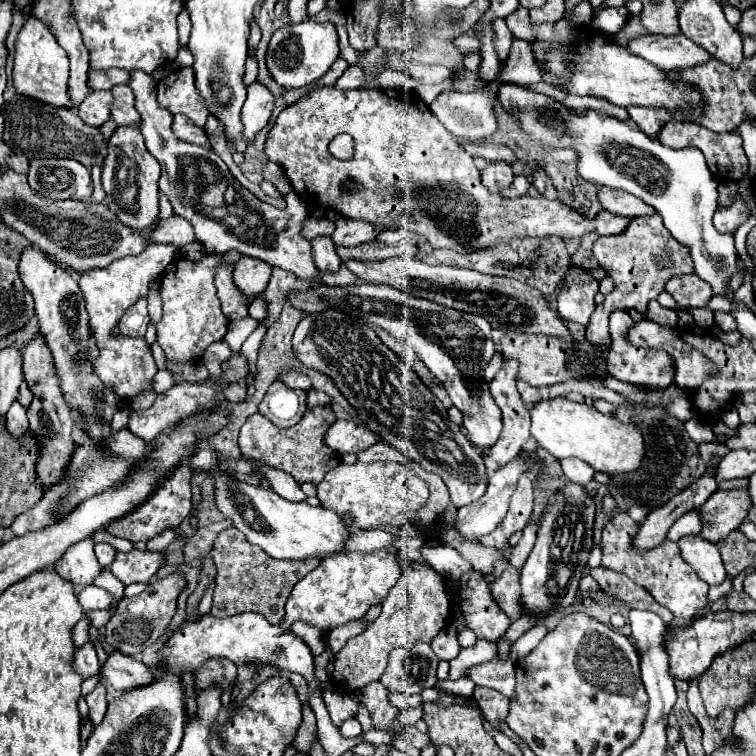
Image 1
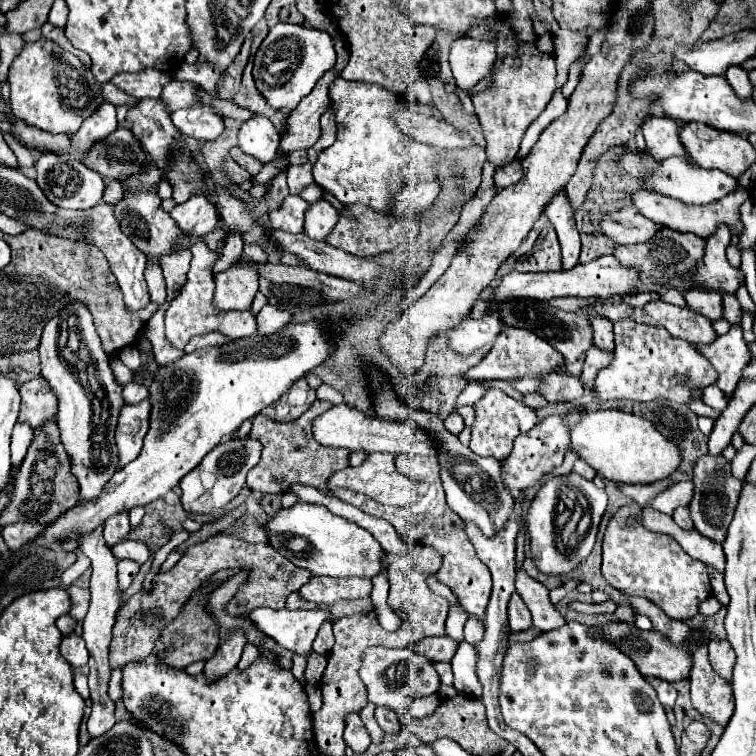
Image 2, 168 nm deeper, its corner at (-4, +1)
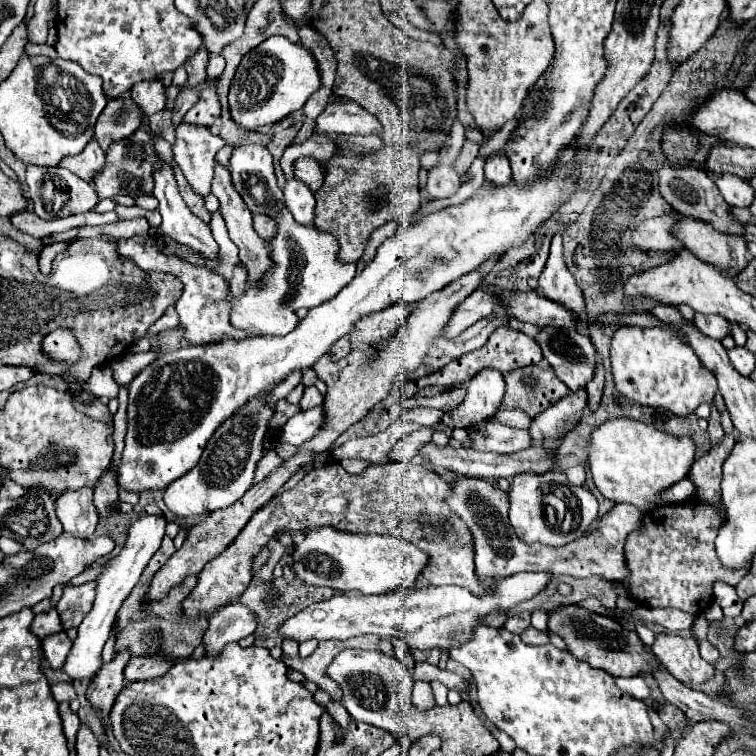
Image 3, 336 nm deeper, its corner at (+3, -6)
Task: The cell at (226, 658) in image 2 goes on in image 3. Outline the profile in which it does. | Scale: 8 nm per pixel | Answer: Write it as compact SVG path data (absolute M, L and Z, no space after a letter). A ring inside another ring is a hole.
M233 600L225 606L221 606L209 620L209 628L205 632L205 644L207 654L217 656L221 648L229 642L237 642L257 628L257 616L243 606L239 600Z

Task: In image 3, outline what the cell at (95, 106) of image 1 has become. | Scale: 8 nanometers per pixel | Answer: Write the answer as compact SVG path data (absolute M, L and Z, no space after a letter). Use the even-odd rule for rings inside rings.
M93 138L93 142L89 142L89 146L85 146L85 150L81 154L77 154L77 158L65 158L65 162L61 162L61 166L71 170L85 182L93 184L95 176L105 168L105 154L97 146L97 140Z

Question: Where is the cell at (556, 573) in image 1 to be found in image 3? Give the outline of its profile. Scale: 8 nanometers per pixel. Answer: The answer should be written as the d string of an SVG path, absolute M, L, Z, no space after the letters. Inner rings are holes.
M561 470L545 472L545 474L517 474L511 482L507 498L509 498L509 522L515 528L517 536L525 544L533 544L533 542L541 542L541 544L549 544L549 546L569 544L569 542L573 542L573 538L579 538L581 534L585 534L587 526L597 518L597 500L595 500L595 496L589 490L585 490L583 486L573 486L565 478L565 472L561 472ZM545 492L555 492L555 506L549 504Z

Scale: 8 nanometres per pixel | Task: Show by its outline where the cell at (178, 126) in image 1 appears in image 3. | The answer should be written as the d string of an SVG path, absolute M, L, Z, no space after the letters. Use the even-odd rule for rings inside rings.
M207 84L201 94L199 94L199 100L197 104L185 114L183 122L193 122L193 124L201 124L201 126L211 126L221 114L221 104L219 104L219 98L217 98L217 90Z

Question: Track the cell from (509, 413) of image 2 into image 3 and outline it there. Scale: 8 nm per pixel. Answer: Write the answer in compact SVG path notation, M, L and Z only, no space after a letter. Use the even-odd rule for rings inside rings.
M485 420L477 424L475 430L469 430L469 436L473 442L473 450L479 452L511 454L531 446L531 438L527 430L515 430L493 420Z

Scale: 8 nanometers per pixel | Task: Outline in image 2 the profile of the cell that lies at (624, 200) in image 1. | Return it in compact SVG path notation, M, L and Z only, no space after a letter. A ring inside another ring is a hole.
M738 185L732 193L728 193L726 197L714 201L714 203L708 203L706 207L684 207L684 203L676 203L676 199L668 199L664 195L656 195L654 191L644 191L644 189L638 189L636 193L630 195L630 201L632 205L648 219L652 219L654 223L660 223L660 225L666 225L666 227L672 227L676 231L690 231L690 233L696 233L700 237L710 237L720 223L726 223L730 227L730 231L740 231L742 229L742 223L740 223L740 205L748 199L748 191Z

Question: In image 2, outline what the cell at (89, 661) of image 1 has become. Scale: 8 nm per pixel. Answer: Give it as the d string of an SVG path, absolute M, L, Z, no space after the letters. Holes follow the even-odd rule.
M68 635L68 637L62 637L62 643L60 643L60 653L62 657L72 665L72 667L82 667L88 663L88 651L86 651L86 643L82 637L78 635Z

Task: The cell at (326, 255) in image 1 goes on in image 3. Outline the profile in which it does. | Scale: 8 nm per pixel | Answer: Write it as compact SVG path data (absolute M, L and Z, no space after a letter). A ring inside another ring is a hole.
M291 178L285 182L283 194L285 194L285 204L289 206L291 214L297 218L297 222L313 222L315 196L307 184L303 184L297 178Z

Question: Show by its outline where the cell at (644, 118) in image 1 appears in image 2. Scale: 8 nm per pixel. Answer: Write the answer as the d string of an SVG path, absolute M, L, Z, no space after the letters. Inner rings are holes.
M648 115L642 123L646 149L652 151L652 155L656 155L658 159L666 159L672 155L680 155L680 157L688 159L688 155L684 155L684 147L680 147L680 139L676 139L676 131L678 131L678 123L674 119L666 117L666 115Z

